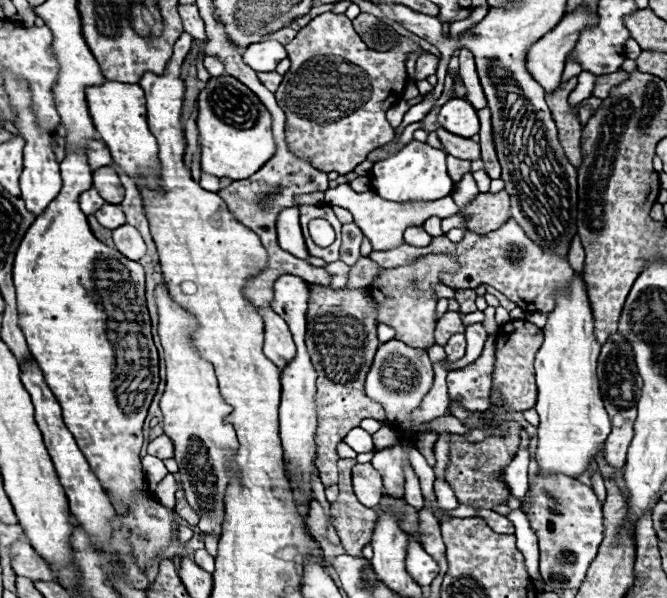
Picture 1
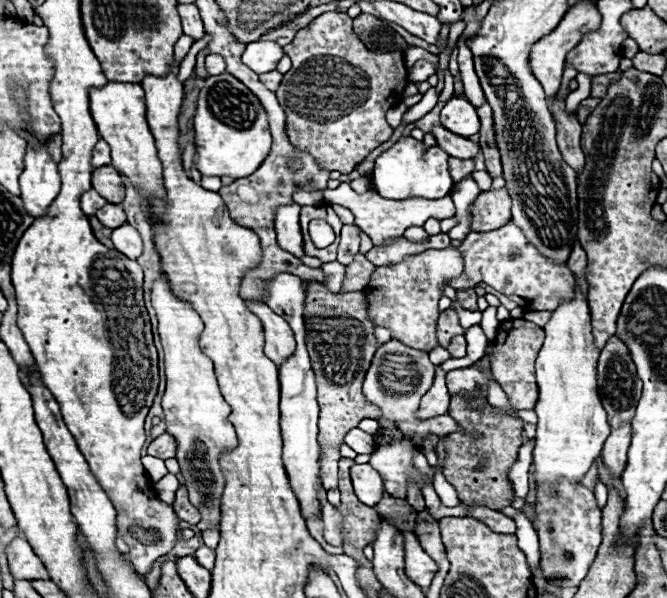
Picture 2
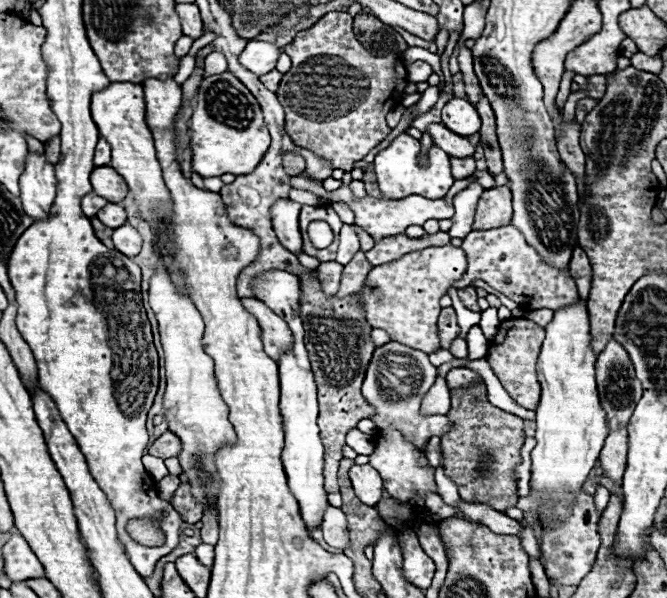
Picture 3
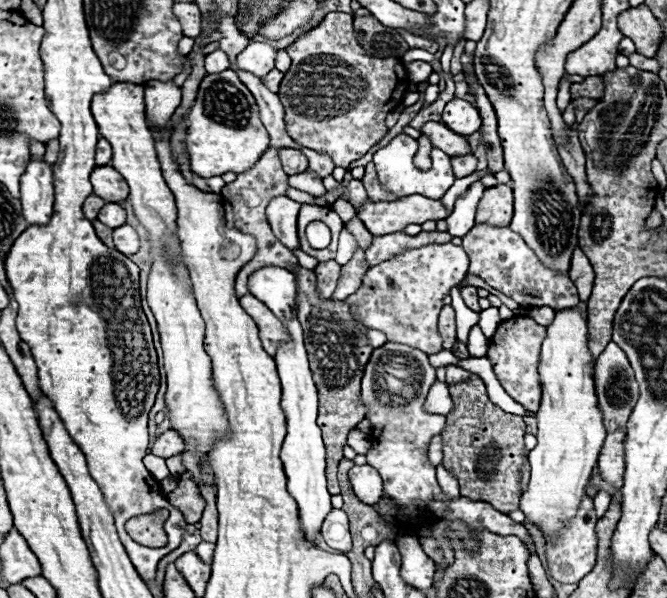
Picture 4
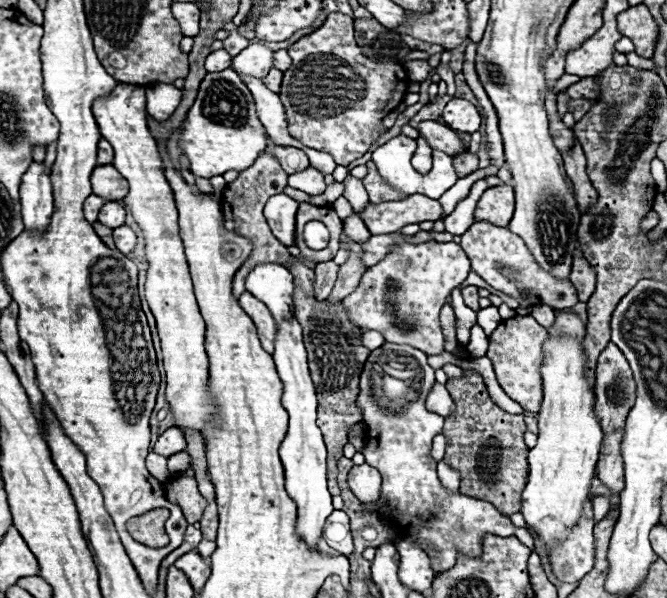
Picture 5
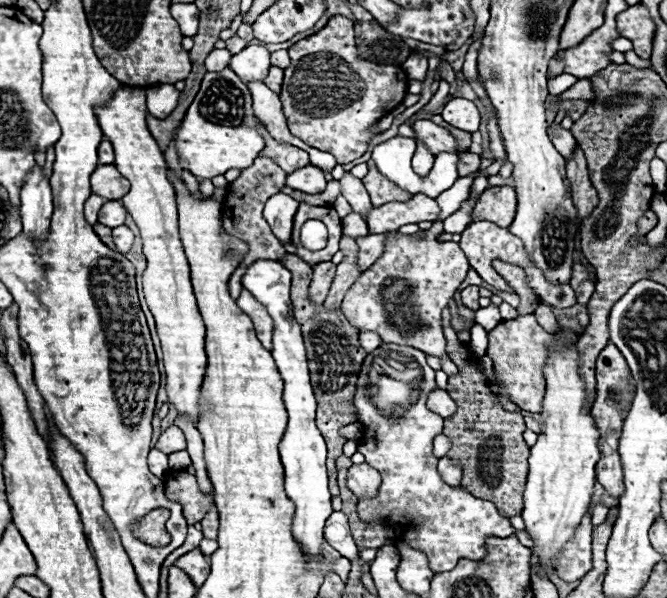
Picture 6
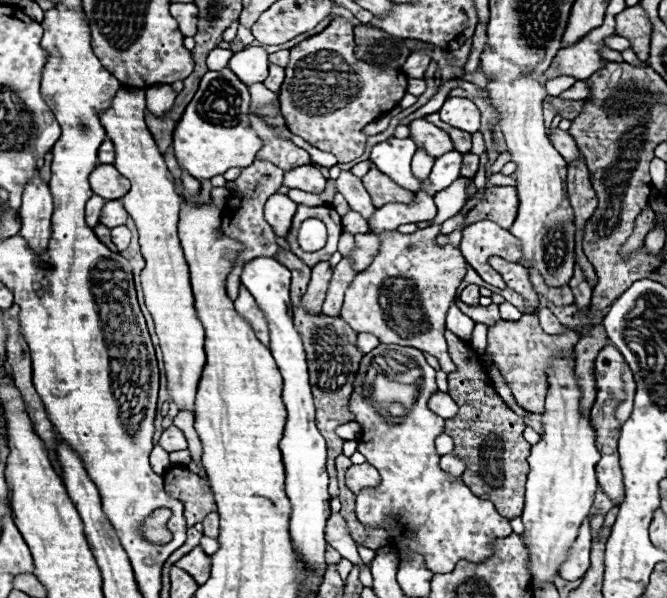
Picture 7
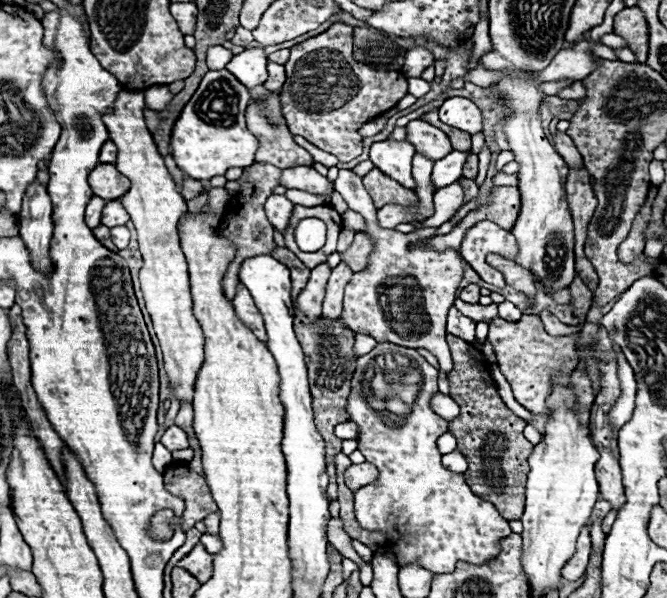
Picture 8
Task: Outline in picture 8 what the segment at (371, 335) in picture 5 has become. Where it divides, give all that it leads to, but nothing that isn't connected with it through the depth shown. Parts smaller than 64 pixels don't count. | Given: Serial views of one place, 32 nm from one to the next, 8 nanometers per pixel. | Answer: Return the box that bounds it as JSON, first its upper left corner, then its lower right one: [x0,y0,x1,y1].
[354,334,378,356]

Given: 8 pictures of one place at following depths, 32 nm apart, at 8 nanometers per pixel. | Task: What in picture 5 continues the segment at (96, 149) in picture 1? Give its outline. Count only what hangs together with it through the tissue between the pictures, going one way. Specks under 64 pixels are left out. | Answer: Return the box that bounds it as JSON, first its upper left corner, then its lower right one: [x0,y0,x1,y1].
[98,138,114,164]

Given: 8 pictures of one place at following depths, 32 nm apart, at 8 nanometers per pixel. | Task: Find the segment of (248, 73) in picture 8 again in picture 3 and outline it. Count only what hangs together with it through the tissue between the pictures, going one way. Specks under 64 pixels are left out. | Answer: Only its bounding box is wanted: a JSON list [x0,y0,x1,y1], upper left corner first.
[238,40,280,76]

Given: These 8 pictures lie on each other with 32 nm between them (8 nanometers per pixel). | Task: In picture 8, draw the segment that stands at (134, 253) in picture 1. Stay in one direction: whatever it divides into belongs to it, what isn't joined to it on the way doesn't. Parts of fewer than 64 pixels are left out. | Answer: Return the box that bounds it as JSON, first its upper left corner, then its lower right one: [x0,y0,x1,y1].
[110,226,130,250]

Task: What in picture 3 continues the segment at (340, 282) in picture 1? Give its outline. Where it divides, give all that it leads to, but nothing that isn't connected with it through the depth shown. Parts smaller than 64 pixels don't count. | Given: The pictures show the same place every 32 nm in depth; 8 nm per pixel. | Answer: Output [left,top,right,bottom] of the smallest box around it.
[316,260,342,294]

